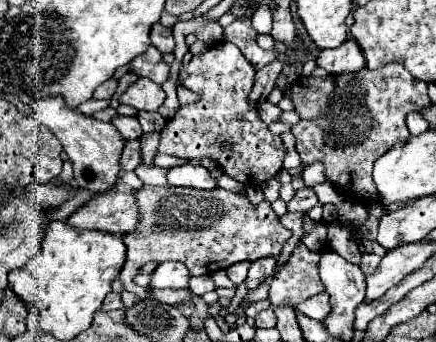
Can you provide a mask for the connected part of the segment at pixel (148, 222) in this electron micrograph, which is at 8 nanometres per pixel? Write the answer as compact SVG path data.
M149 187L135 191L141 205L141 229L137 233L125 233L127 261L121 269L121 283L129 293L146 299L147 288L133 283L133 277L149 261L181 261L191 275L209 275L219 269L227 269L239 261L255 261L261 257L279 257L283 245L293 233L281 225L267 201L251 205L241 193L225 189L199 191L189 187Z

